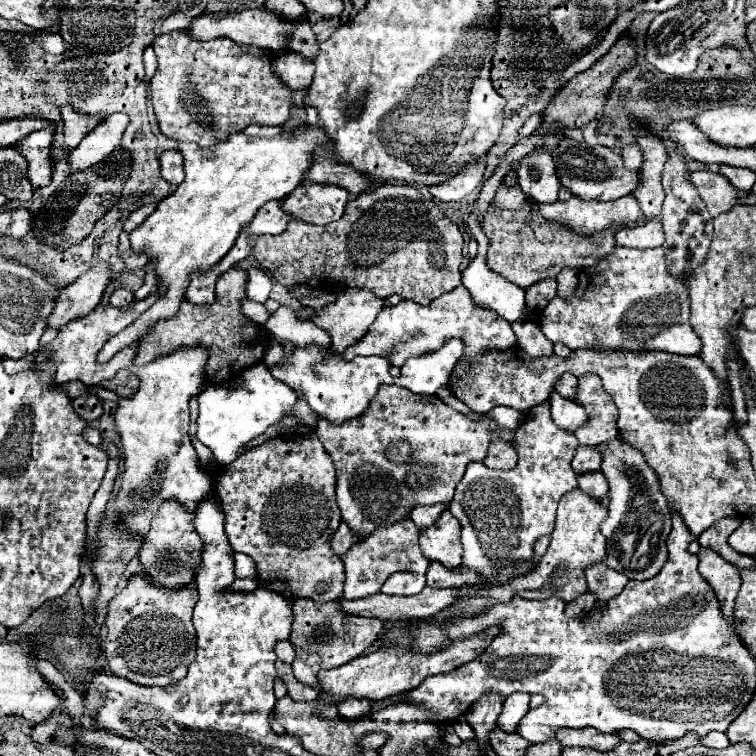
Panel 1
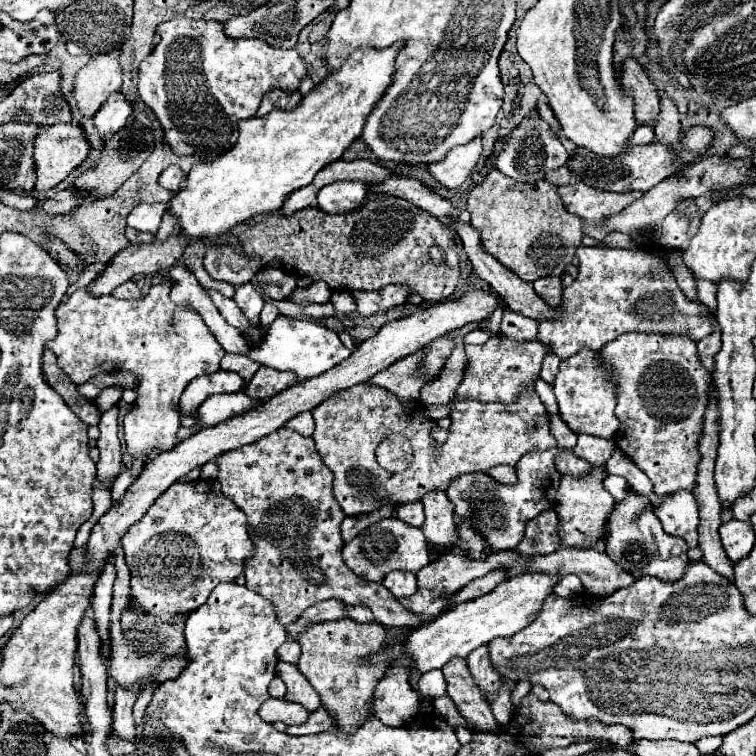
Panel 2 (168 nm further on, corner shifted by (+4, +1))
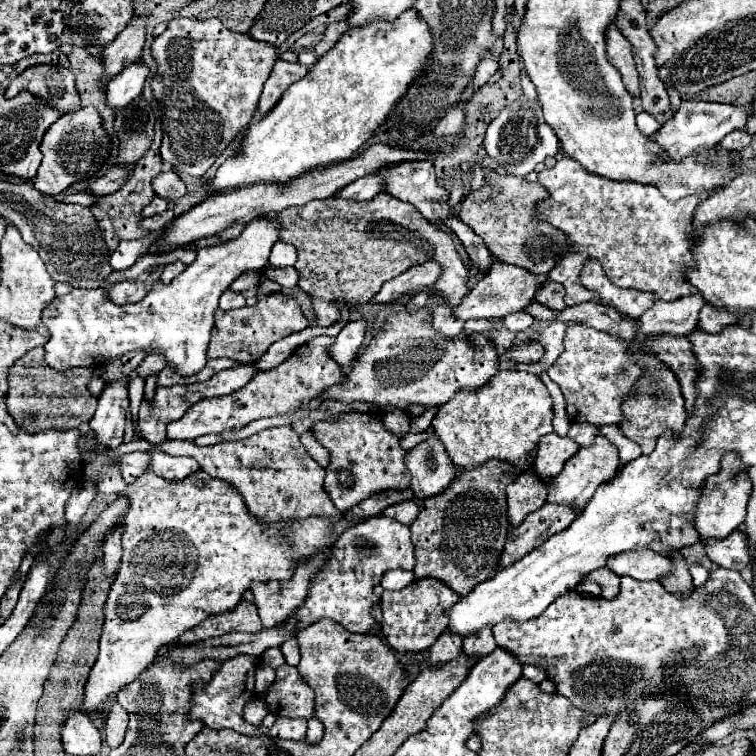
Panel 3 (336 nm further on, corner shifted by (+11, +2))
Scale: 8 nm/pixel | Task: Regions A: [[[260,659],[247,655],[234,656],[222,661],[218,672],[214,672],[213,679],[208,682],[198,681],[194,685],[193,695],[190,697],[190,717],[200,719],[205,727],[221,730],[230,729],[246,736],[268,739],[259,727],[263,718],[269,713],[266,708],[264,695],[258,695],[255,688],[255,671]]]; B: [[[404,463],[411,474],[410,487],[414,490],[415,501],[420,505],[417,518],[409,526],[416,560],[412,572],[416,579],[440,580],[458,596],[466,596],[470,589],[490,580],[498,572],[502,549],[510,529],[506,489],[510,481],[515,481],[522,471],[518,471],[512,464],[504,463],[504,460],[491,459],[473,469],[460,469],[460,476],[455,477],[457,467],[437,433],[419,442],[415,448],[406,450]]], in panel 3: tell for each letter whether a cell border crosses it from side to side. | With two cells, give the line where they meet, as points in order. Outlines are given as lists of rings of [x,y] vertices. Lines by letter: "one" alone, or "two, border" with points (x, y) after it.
A: two, border (256, 694), (246, 702), (241, 713), (247, 721), (258, 727)
B: two, border (455, 477), (442, 491), (419, 502)

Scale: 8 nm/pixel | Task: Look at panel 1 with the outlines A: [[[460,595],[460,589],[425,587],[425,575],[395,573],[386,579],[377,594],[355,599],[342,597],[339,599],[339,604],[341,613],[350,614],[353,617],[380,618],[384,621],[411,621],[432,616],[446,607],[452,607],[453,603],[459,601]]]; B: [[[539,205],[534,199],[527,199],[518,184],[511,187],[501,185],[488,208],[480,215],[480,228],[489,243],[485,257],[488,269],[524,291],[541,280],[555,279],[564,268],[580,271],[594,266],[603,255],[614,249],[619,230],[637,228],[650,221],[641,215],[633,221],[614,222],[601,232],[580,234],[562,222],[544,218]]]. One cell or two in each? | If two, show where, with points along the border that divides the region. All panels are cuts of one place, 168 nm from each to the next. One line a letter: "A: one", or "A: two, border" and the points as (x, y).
A: two, border (425, 587), (413, 595), (395, 595), (380, 591)
B: two, border (526, 198), (522, 205), (516, 208), (499, 207), (494, 203), (494, 199)

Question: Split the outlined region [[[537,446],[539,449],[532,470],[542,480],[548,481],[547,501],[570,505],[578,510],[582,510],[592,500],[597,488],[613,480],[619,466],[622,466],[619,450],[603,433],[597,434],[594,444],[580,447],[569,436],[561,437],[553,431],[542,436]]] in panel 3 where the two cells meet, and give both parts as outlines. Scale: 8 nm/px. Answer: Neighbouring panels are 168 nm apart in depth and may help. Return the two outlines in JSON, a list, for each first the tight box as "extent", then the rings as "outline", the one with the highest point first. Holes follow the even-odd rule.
[{"extent":[532,431,580,481],"outline":[[[555,431],[542,436],[537,446],[539,449],[532,470],[545,481],[557,477],[562,472],[565,462],[580,447],[569,436],[558,436]]]},{"extent":[548,434,619,510],"outline":[[[597,434],[594,444],[588,447],[579,447],[579,450],[565,462],[562,472],[557,477],[548,480],[548,502],[570,505],[582,510],[592,500],[593,494],[602,484],[609,483],[617,475],[619,466],[619,450],[612,441]]]}]

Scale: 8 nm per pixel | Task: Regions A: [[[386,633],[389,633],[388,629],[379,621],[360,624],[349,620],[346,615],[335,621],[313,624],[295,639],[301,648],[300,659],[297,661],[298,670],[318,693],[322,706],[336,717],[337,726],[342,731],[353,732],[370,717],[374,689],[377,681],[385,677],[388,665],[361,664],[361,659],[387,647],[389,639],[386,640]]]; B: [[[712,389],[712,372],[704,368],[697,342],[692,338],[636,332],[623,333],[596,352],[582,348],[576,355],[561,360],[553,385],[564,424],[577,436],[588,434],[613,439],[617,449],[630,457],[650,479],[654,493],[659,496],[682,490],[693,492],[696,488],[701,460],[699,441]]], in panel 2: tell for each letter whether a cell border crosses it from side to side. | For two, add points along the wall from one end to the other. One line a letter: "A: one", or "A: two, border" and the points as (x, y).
A: one
B: two, border (595, 352), (597, 365), (606, 374), (615, 397), (614, 413), (618, 428), (613, 438)

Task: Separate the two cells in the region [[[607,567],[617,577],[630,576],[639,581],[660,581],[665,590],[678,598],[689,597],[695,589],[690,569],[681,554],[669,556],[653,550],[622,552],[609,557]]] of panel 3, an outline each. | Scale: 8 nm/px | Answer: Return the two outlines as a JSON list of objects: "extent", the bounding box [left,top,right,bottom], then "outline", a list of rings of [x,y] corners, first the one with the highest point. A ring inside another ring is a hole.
[{"extent":[607,549,674,581],"outline":[[[649,549],[622,552],[609,557],[607,567],[617,577],[630,576],[639,581],[661,581],[664,576],[672,574],[674,569],[669,554],[658,554]]]},{"extent":[660,553,696,599],"outline":[[[680,553],[670,556],[670,560],[674,566],[673,573],[664,576],[660,584],[673,596],[681,599],[689,597],[696,586],[693,585],[690,569],[688,569],[686,561]]]}]

